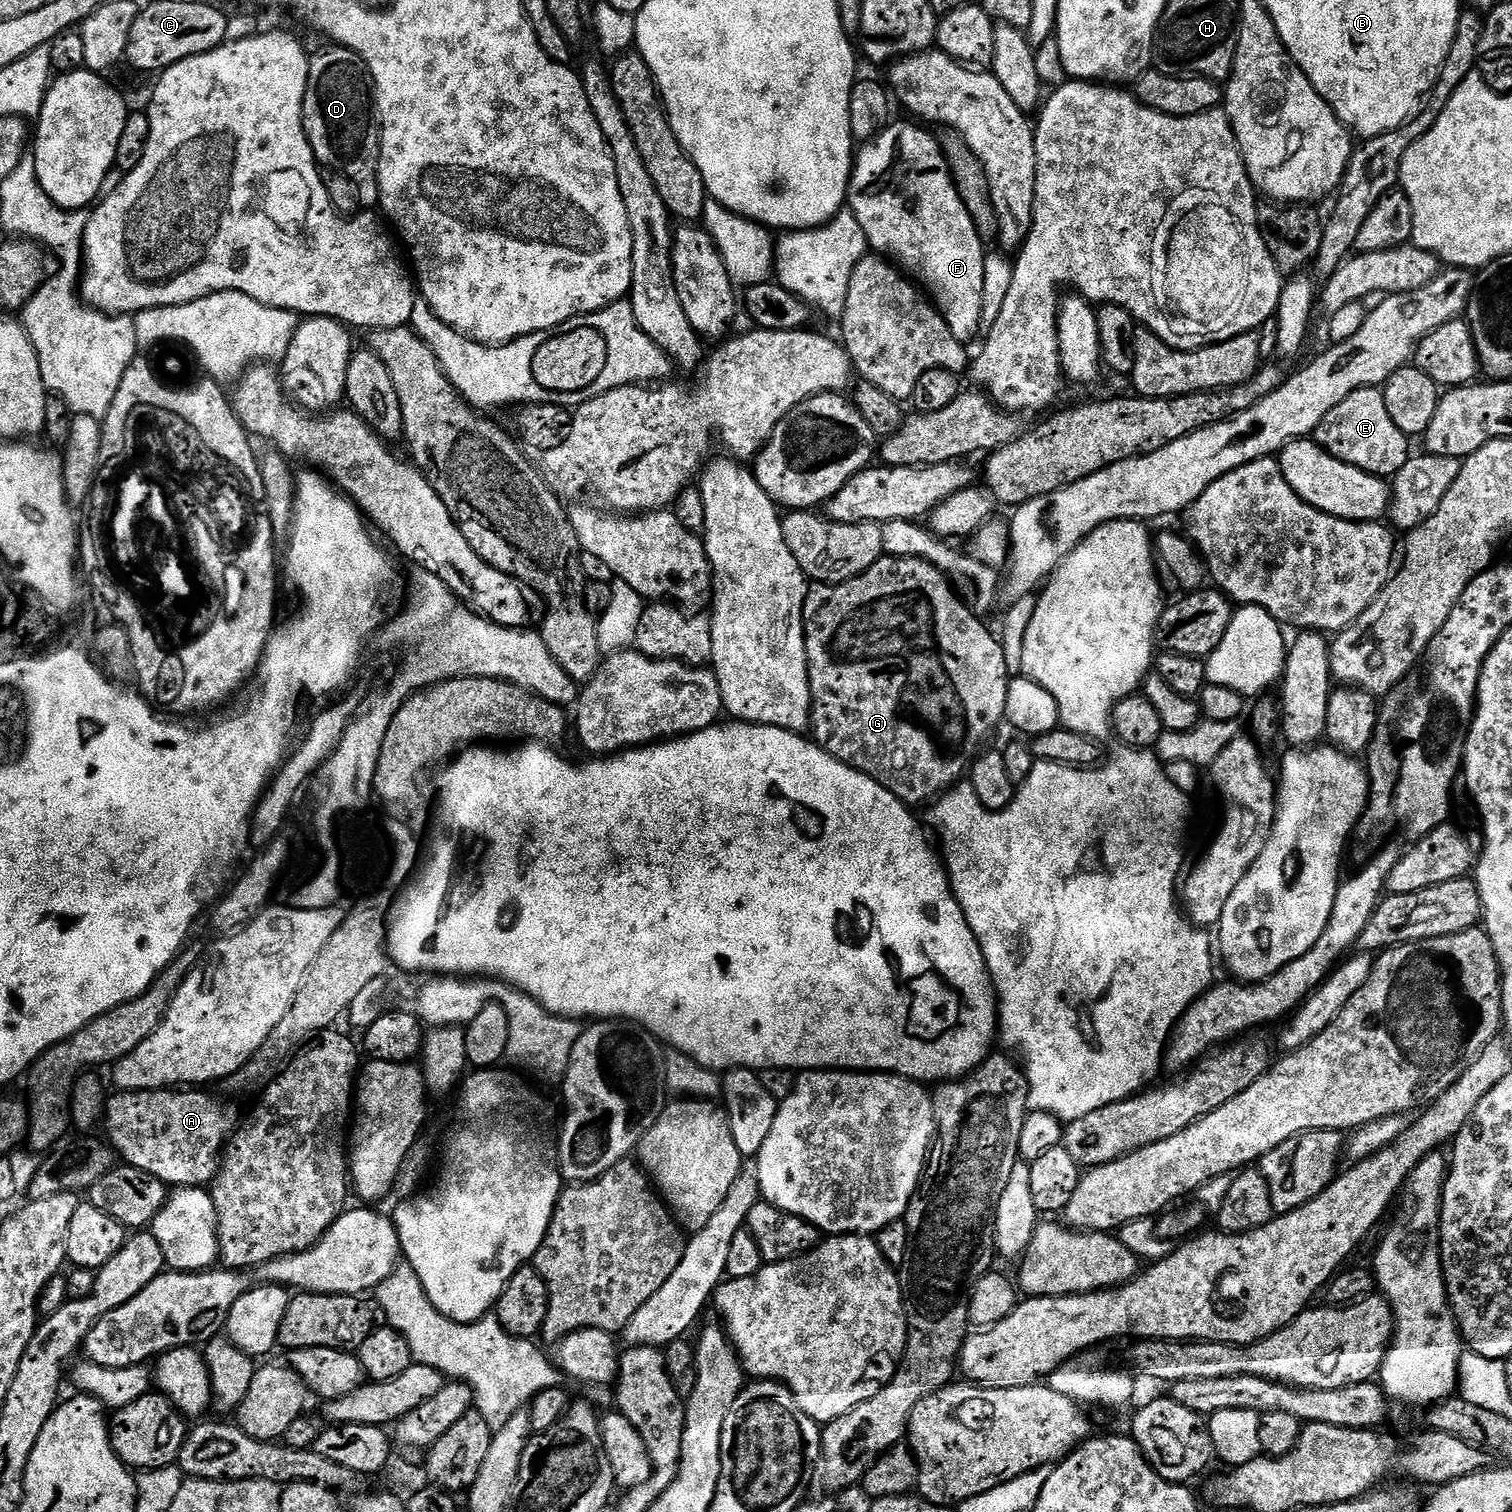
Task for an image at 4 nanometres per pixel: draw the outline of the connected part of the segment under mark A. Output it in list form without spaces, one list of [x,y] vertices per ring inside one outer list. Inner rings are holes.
[[[161,1090],[159,1092],[122,1092],[109,1095],[104,1105],[106,1139],[112,1145],[117,1157],[127,1167],[137,1168],[146,1174],[154,1174],[161,1182],[177,1188],[199,1188],[211,1185],[220,1170],[224,1145],[230,1134],[238,1127],[238,1119],[227,1112],[208,1090]]]

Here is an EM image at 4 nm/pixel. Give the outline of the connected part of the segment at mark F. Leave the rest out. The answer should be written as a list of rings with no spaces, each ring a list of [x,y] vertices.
[[[889,123],[855,153],[846,204],[858,218],[869,249],[881,257],[891,257],[915,277],[950,326],[950,334],[968,346],[980,332],[980,319],[986,316],[986,244],[974,230],[966,206],[962,206],[939,139],[919,128],[924,127],[919,123],[896,123]]]

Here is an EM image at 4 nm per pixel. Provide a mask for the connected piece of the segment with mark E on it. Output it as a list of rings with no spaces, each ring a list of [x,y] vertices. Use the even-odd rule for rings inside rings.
[[[1379,387],[1354,390],[1342,398],[1342,402],[1322,418],[1314,439],[1334,458],[1381,478],[1392,478],[1406,466],[1410,457],[1409,437],[1394,426],[1394,418],[1390,418],[1390,410],[1386,410],[1386,398]]]

